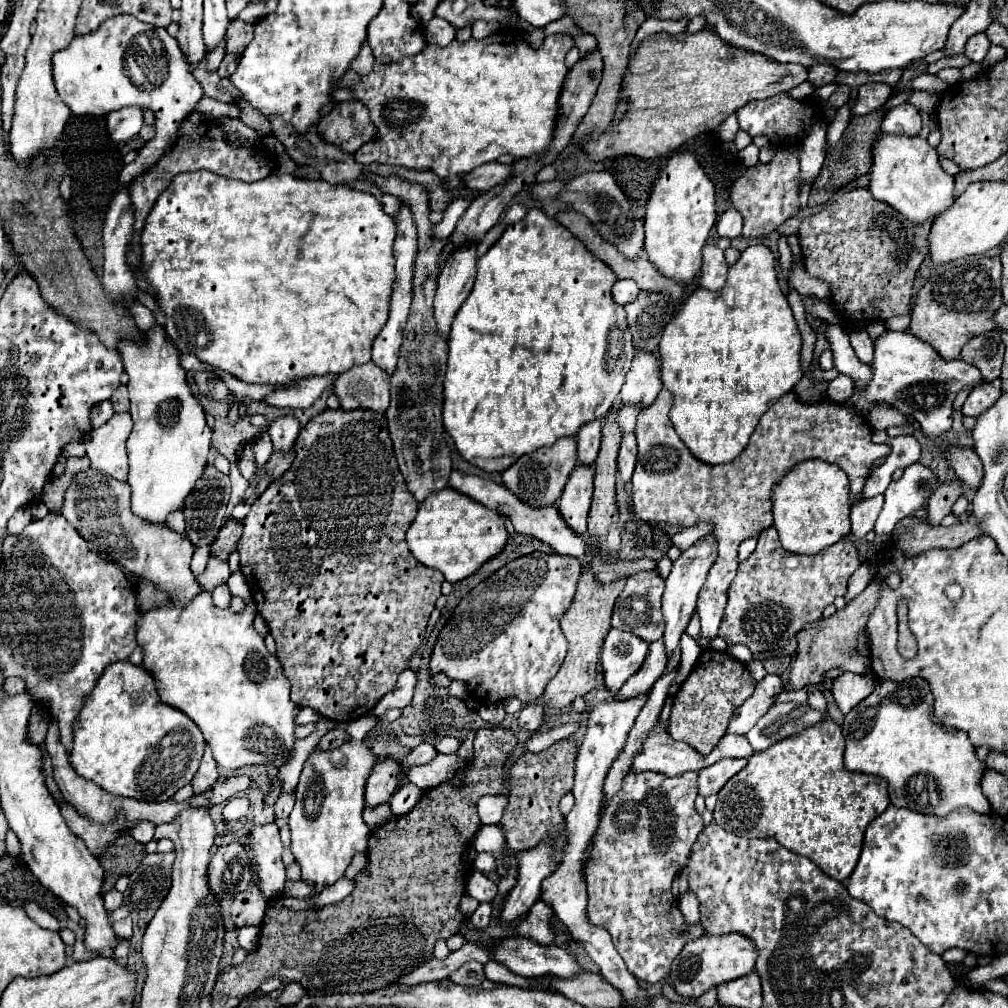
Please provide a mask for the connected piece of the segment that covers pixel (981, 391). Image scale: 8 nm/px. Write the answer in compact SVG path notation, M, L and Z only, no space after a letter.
M1000 380L994 382L986 382L980 386L974 386L968 400L962 406L962 414L964 416L980 416L984 410L988 410L990 406L994 406L994 402L1000 398L1002 390L1000 390Z

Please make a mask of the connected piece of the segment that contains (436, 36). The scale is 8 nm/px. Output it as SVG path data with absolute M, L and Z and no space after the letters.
M434 16L424 26L424 36L426 36L426 42L428 44L446 46L446 44L450 44L454 40L454 34L456 34L456 28L450 22L446 22L446 20L438 18L438 16Z

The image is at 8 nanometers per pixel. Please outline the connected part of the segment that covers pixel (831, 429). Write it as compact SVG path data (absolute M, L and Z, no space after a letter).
M666 388L660 390L658 398L654 404L638 414L638 424L636 424L636 440L638 440L638 462L636 470L632 476L632 506L634 512L640 520L648 524L670 524L670 526L680 526L680 528L690 528L698 522L708 522L714 526L714 536L718 542L718 558L714 566L710 568L706 582L698 594L698 614L702 620L702 630L698 636L698 642L706 642L700 646L700 650L708 648L708 642L712 642L718 636L718 626L722 622L722 614L726 608L726 592L730 582L734 580L734 574L738 570L738 546L746 538L756 538L764 528L772 526L772 486L782 474L786 474L792 466L806 458L820 458L824 462L834 462L838 464L850 478L850 504L862 500L862 488L866 484L866 478L876 464L876 460L884 458L890 454L890 446L886 444L874 444L872 442L872 428L868 422L850 412L842 404L834 404L830 398L824 398L814 404L804 404L798 400L796 392L784 394L778 402L770 406L770 410L760 418L748 446L742 450L738 458L734 458L730 464L720 464L720 466L710 466L694 458L694 454L686 448L686 444L680 440L676 430L672 428L672 422L668 418L668 412L674 404L672 392Z

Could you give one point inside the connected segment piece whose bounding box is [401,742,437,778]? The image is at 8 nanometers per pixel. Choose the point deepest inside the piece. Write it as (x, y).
(424, 753)

